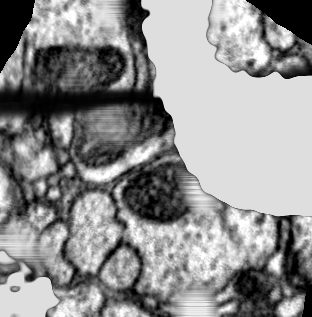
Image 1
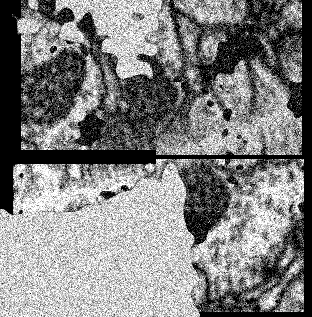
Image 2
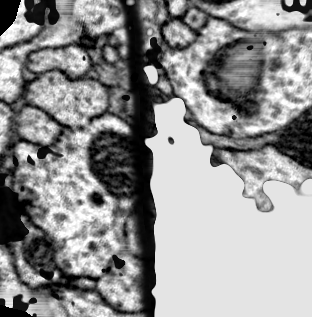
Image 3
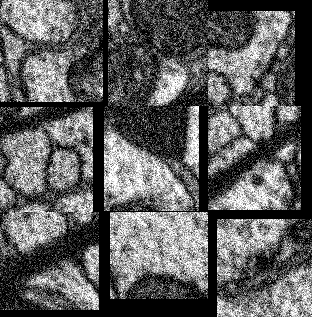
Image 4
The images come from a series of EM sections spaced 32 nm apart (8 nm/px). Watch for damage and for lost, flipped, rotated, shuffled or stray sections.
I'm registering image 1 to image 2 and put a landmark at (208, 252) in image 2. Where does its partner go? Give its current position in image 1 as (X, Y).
(154, 245)

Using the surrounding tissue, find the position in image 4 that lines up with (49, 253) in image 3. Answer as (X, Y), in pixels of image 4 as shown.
(301, 224)

